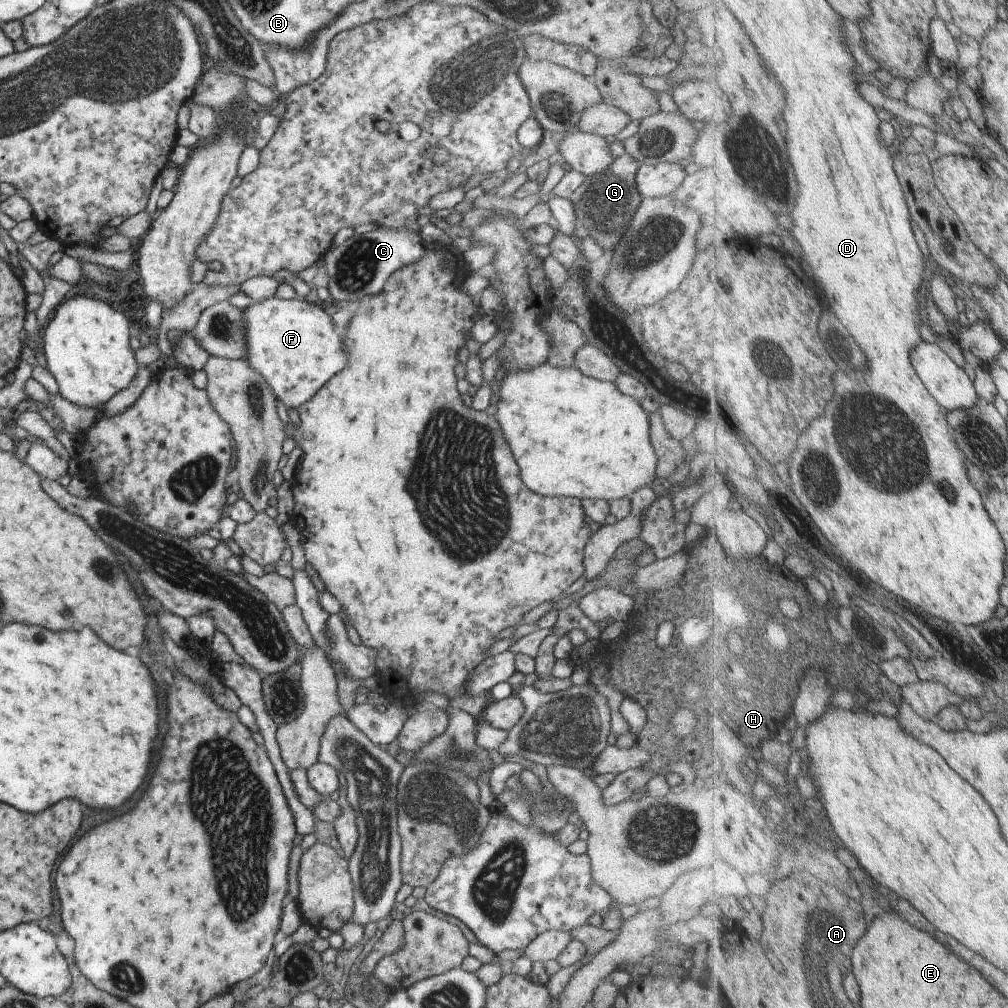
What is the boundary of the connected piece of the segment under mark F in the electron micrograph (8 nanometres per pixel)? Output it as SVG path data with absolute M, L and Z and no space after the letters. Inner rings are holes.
M268 297L263 301L255 301L243 308L243 328L245 328L245 360L273 390L273 395L280 400L286 410L301 410L301 406L309 402L309 398L335 374L345 366L343 354L343 330L338 329L331 321L330 310L322 310L319 303L307 304L297 298Z

